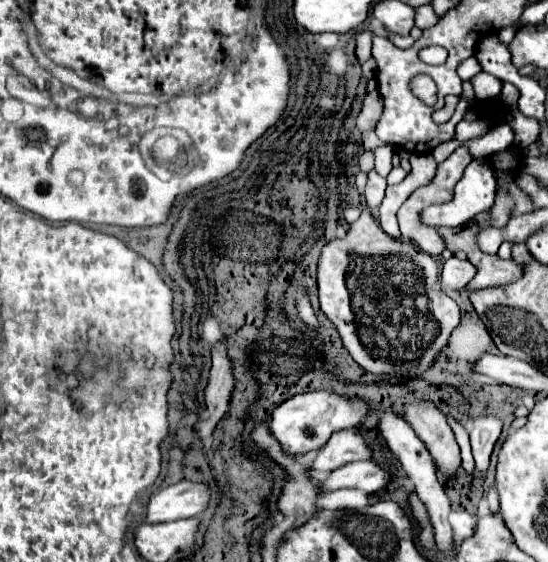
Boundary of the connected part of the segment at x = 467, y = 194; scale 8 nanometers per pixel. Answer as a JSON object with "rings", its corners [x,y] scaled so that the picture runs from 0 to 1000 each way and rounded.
{"rings":[[[863,283],[852,295],[845,315],[832,326],[825,354],[814,358],[814,361],[792,361],[792,365],[770,372],[766,397],[781,400],[781,404],[803,404],[803,400],[836,404],[836,400],[847,400],[850,393],[858,393],[858,386],[865,386],[880,372],[894,372],[901,365],[903,345],[905,319],[900,315],[896,297],[881,283]]]}

